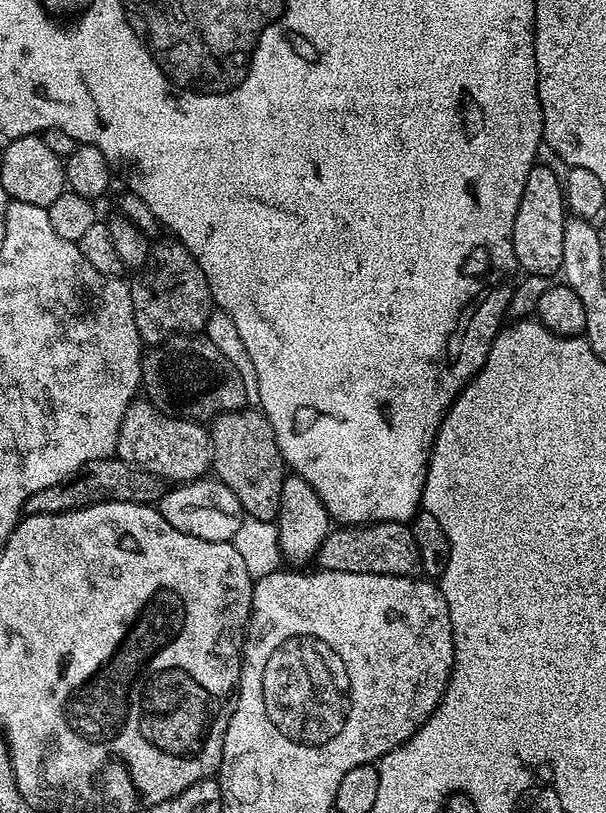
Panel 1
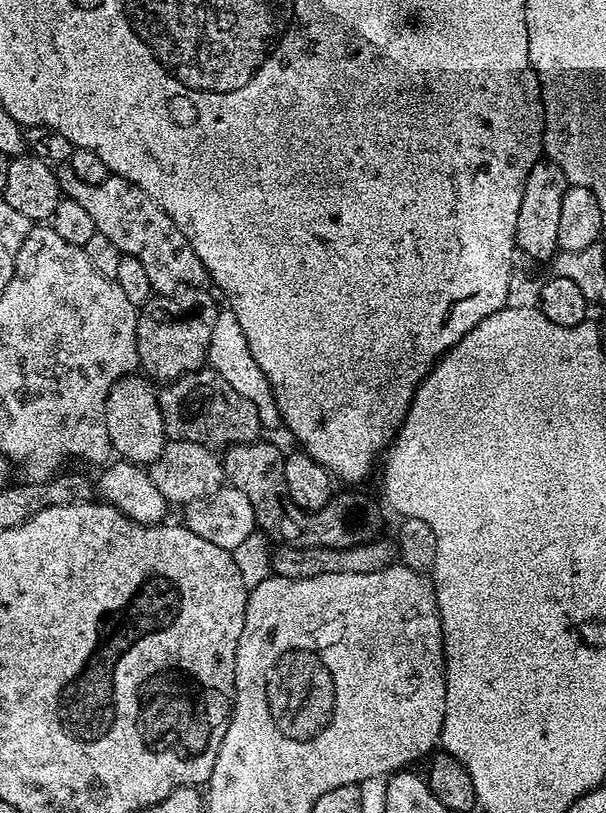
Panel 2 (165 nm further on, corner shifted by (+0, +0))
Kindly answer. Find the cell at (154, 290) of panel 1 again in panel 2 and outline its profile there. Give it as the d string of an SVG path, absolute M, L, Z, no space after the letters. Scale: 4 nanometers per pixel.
M185 286L175 292L154 294L138 309L136 349L140 368L153 381L176 380L188 372L198 372L205 367L210 334L214 334L214 322L221 311L216 305L217 297L213 296L204 288Z

